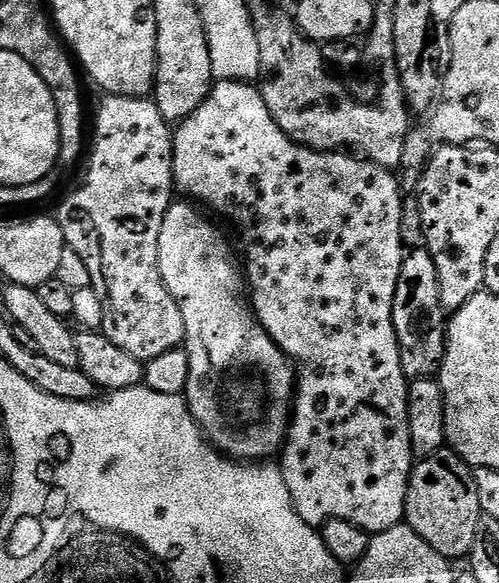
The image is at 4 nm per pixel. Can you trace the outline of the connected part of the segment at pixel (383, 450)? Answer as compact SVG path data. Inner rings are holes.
M217 82L207 97L186 118L181 119L172 136L172 182L181 196L203 205L213 207L220 215L225 215L240 230L244 242L244 255L248 258L246 267L246 291L250 296L252 311L256 320L270 333L270 337L282 349L282 353L292 361L295 376L294 410L288 425L288 437L278 459L286 489L294 501L294 509L302 521L314 528L321 528L329 519L350 521L369 533L399 527L405 522L404 510L408 496L408 478L412 475L414 456L410 441L410 421L408 420L408 384L410 382L402 369L400 346L392 320L394 293L398 289L398 277L404 264L406 246L400 236L404 227L404 199L400 180L387 167L379 167L363 157L340 151L315 151L296 143L274 121L259 86L251 83Z

